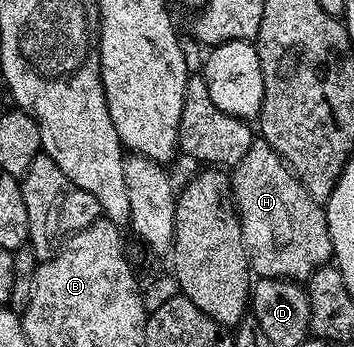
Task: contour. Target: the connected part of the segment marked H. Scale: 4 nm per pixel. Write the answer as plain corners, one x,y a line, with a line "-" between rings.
261,138
249,146
249,154
234,165
231,177
231,195
239,214
241,238
247,251
247,263
256,277
276,276
282,280
307,281
316,268
322,268
332,259
331,239
324,205
305,190
305,186
290,166

